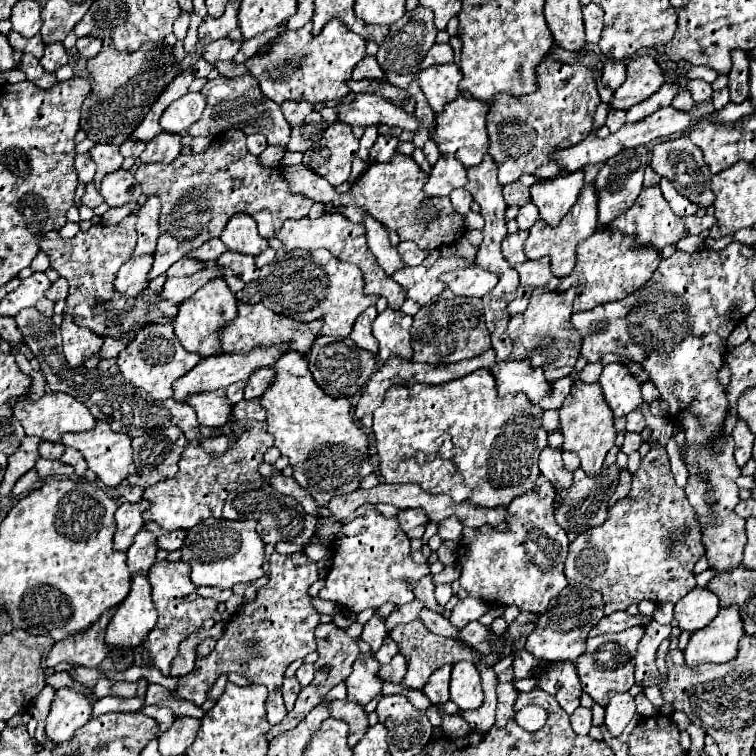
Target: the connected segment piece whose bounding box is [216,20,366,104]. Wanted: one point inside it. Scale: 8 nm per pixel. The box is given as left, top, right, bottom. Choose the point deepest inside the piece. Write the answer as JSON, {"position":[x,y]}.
{"position":[300,66]}

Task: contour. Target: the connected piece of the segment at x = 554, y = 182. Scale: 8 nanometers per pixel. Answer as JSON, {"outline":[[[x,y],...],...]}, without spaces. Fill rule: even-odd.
{"outline":[[[578,170],[568,176],[556,176],[548,182],[538,182],[530,186],[532,204],[540,210],[540,218],[556,228],[562,216],[572,208],[580,190],[584,186],[584,174]]]}

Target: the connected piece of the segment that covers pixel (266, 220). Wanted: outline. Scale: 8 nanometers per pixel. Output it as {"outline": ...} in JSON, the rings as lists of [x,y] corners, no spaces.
{"outline":[[[228,130],[212,140],[210,148],[200,154],[182,154],[170,164],[144,164],[134,170],[146,196],[158,196],[162,204],[160,212],[160,238],[154,254],[148,282],[164,274],[174,262],[178,262],[190,250],[200,248],[204,242],[218,238],[234,214],[250,214],[260,230],[260,236],[272,238],[288,218],[308,216],[314,200],[294,194],[288,188],[280,168],[268,168],[248,152],[246,134],[240,130]]]}

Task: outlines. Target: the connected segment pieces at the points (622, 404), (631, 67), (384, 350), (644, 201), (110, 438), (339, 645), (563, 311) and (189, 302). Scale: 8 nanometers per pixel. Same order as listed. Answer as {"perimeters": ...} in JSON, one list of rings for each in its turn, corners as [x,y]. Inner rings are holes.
{"perimeters":[[[[622,364],[604,366],[598,382],[600,382],[602,394],[616,418],[626,416],[628,412],[636,410],[638,404],[642,402],[638,380],[634,380],[628,374],[628,370],[622,368]]],[[[640,54],[628,60],[626,80],[614,92],[610,108],[628,110],[650,98],[664,84],[664,72],[650,54]]],[[[386,308],[382,314],[376,316],[372,324],[372,334],[378,340],[378,360],[386,362],[388,356],[396,354],[404,360],[412,358],[412,348],[410,348],[410,326],[412,326],[412,316],[402,314],[400,310]]],[[[656,184],[656,186],[642,188],[634,206],[628,212],[614,218],[612,224],[606,226],[606,230],[608,232],[624,232],[626,236],[634,236],[636,244],[640,244],[640,246],[646,246],[646,248],[652,248],[652,250],[662,250],[668,244],[678,244],[682,238],[686,238],[690,234],[700,234],[702,230],[708,230],[712,224],[714,224],[714,216],[702,216],[702,218],[696,216],[696,214],[694,216],[682,216],[682,218],[676,216],[668,208],[666,200],[660,192],[660,186]]],[[[96,420],[96,428],[82,434],[64,434],[62,444],[66,448],[76,448],[88,462],[88,468],[102,480],[104,486],[118,486],[128,474],[136,474],[136,466],[132,462],[132,446],[130,436],[112,432],[104,420]]],[[[330,622],[330,624],[318,624],[316,630],[314,630],[314,634],[316,634],[316,652],[318,652],[318,660],[314,662],[314,670],[316,670],[314,680],[312,680],[308,686],[304,686],[304,688],[300,690],[298,700],[296,700],[296,704],[294,704],[294,710],[288,712],[286,718],[284,718],[280,724],[276,724],[276,726],[270,728],[268,740],[272,740],[274,736],[278,736],[278,734],[282,734],[282,732],[286,732],[286,730],[292,730],[300,720],[304,720],[304,716],[306,716],[316,704],[320,704],[322,698],[324,698],[338,682],[342,682],[342,680],[348,678],[348,674],[352,672],[352,660],[356,660],[356,656],[360,654],[358,646],[356,646],[356,640],[354,640],[354,638],[348,638],[346,632],[344,632],[342,628],[338,628],[336,624],[332,624],[332,622]]],[[[570,288],[564,294],[550,292],[550,290],[536,290],[530,296],[530,304],[522,316],[516,316],[508,324],[508,336],[514,336],[514,350],[508,360],[524,360],[534,352],[554,352],[554,360],[544,360],[542,370],[548,382],[556,382],[564,376],[570,376],[574,370],[576,358],[580,354],[580,336],[572,328],[570,314],[572,314],[572,300],[580,288]]],[[[216,276],[208,284],[204,284],[196,294],[180,302],[178,314],[172,320],[174,334],[178,336],[178,340],[188,352],[198,352],[200,356],[220,354],[220,342],[216,340],[214,334],[216,334],[216,328],[222,328],[228,320],[236,318],[236,304],[238,304],[236,294],[228,288],[226,278]]]]}

